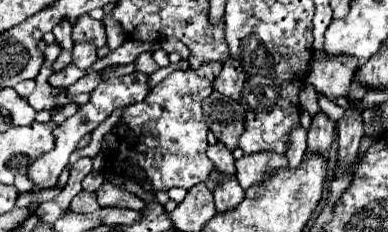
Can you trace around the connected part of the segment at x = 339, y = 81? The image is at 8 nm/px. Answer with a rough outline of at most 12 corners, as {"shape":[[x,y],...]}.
{"shape":[[313,56],[307,82],[327,98],[347,96],[359,62]]}

